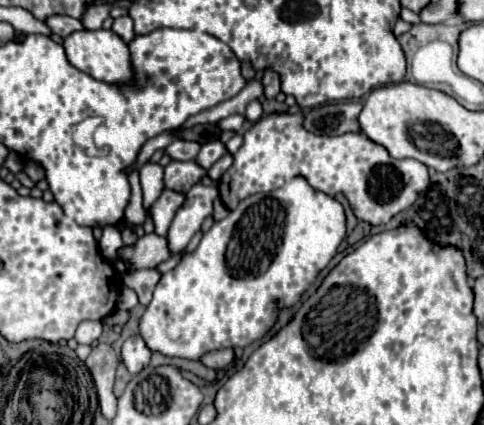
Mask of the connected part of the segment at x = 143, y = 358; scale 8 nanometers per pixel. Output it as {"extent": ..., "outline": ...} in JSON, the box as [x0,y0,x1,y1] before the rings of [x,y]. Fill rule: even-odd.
{"extent":[120,336,150,374],"outline":[[[140,336],[128,338],[122,344],[120,356],[130,374],[138,374],[144,366],[150,364],[150,350],[148,350],[148,346],[144,346],[144,338],[140,338]]]}

